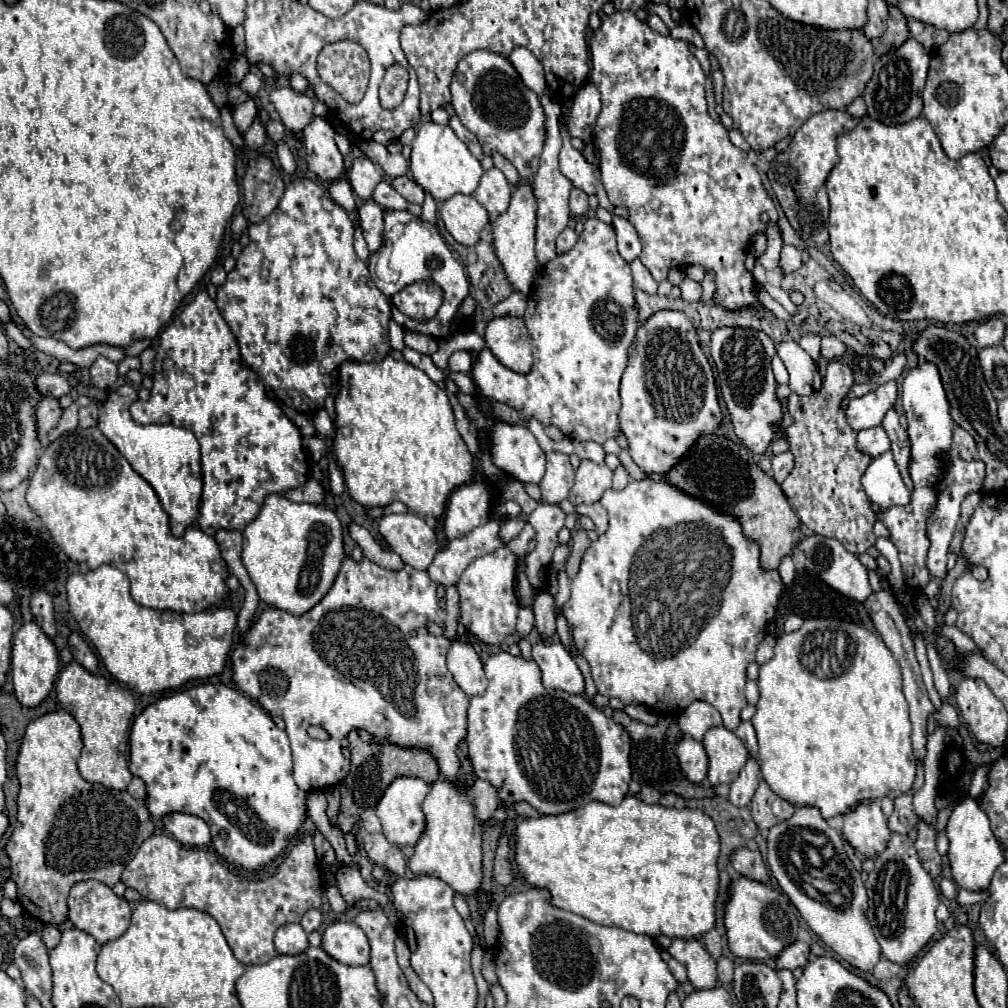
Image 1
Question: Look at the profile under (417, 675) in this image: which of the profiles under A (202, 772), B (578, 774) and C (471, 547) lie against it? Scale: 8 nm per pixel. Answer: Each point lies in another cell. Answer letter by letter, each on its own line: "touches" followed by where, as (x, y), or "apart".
A: touches (292, 763)
B: touches (466, 717)
C: touches (430, 579)

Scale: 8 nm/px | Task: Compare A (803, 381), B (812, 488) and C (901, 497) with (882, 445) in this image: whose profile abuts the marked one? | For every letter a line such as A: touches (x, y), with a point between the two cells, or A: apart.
A: apart
B: touches (861, 449)
C: touches (881, 454)

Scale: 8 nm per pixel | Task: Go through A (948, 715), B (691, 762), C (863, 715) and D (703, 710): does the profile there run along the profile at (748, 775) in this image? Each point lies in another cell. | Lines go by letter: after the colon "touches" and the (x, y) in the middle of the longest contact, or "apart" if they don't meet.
A: apart
B: apart
C: touches (759, 766)
D: apart

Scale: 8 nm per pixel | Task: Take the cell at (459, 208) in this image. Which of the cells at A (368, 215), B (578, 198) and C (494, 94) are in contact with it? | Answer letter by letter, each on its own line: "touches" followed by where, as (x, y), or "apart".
A: apart
B: apart
C: apart

